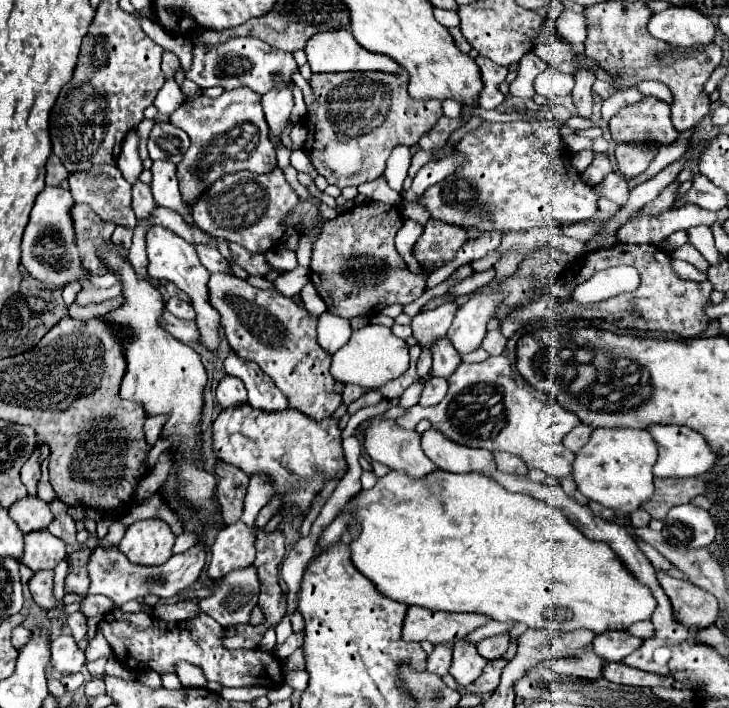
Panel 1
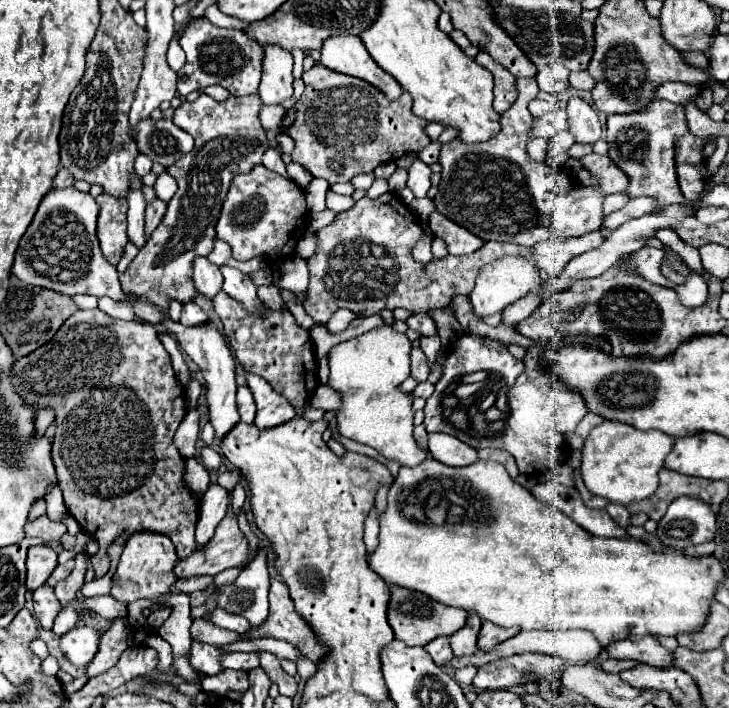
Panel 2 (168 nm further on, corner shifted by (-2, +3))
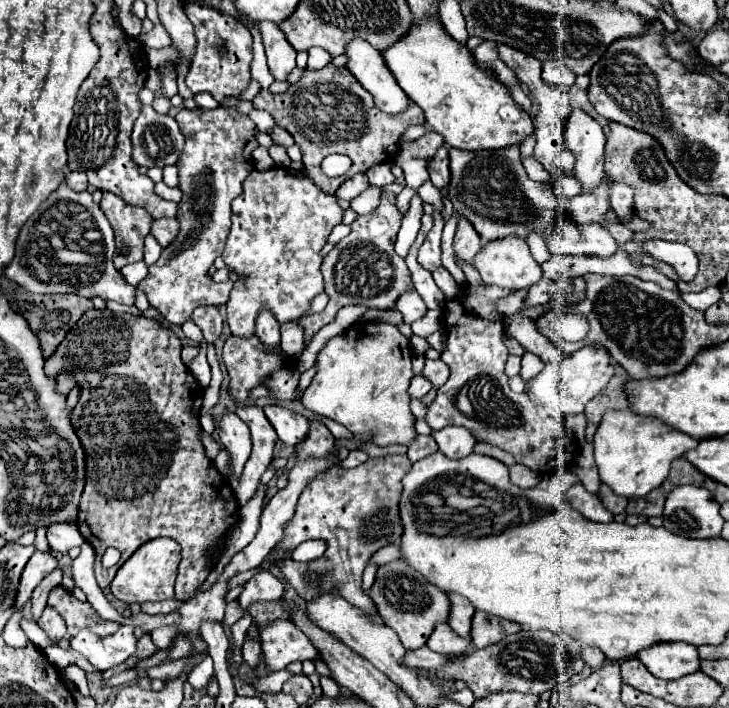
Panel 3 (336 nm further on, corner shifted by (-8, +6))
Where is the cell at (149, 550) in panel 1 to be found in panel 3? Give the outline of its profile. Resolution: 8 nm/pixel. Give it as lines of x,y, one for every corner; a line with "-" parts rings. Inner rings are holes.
152,539
138,547
132,557
118,569
110,591
116,599
124,603
142,603
142,601
164,601
174,597
176,569
180,563
180,547
174,539

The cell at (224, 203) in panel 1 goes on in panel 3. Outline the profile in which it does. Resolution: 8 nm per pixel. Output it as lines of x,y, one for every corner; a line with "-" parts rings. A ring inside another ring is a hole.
272,167
266,171
254,169
244,179
242,187
242,193
232,201
232,227
226,239
222,259
238,275
250,277
246,283
234,283
234,289
226,303
226,321
230,331
238,337
250,337
254,333
256,315
262,307
272,309
274,317
280,323
300,319
310,307
310,301
324,291
324,281
320,273
320,249
324,247
332,227
342,221
342,207
336,203
334,195
318,191
314,183
292,175
284,167

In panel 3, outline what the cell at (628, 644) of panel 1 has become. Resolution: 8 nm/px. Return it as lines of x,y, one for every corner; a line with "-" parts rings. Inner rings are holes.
654,643
636,655
652,675
660,679
680,679
700,669
700,657
688,643

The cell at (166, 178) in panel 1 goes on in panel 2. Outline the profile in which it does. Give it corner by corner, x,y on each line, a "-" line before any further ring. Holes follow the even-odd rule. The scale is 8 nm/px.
168,172
160,174
160,176
158,176
158,180
156,180
156,184
154,184
156,196
158,196
160,200
164,200
164,202
168,202
168,200
174,196
176,188
178,188
178,186
176,186
174,178
172,178

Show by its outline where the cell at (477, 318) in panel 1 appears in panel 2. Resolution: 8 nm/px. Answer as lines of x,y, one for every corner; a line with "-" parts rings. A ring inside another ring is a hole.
504,256
504,258
498,258
486,266
482,266
478,278
476,278
476,286
470,294
470,300
472,300
472,308
476,312
476,316
484,318
484,316
490,316
494,312
502,312
506,306
510,306
512,302
520,300
522,296
526,296
528,292
536,290
542,282
542,276
540,276
540,270
536,268
536,264
528,258
522,258
522,256

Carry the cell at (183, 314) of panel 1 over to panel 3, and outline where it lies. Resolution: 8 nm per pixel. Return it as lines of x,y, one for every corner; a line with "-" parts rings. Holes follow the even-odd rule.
208,305
196,307
192,313
192,321
200,327
206,343
214,343
218,339
218,335
222,333
224,319
222,319
218,307
208,307

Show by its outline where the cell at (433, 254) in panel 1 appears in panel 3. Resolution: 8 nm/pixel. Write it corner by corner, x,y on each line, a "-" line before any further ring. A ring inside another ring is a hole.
460,217
458,227
456,227
456,235
454,235
456,257
470,263
474,259
474,255
478,255
480,249
482,249
480,235
474,231
474,227
472,227
472,223
468,219

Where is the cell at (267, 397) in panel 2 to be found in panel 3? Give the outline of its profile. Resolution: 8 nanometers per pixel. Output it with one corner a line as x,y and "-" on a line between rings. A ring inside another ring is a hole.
266,405
264,415
268,417
268,421
274,425
274,431
278,435
278,439
284,445
298,445
306,433
308,433
308,419
290,411
290,409
282,409
278,405

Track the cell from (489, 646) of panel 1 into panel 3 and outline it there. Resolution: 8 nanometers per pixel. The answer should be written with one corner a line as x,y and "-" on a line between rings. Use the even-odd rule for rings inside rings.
482,611
474,613
472,619
472,641
478,649
484,649
488,645
494,645
498,641
502,641
506,635
518,633
522,627
518,623
506,621
506,619
498,619
494,615
486,615

